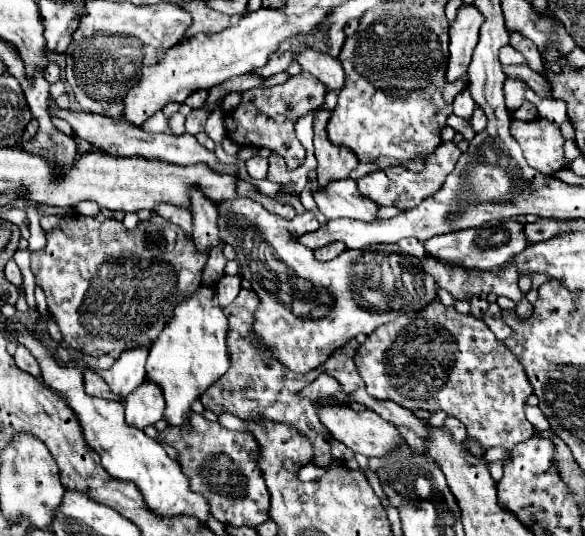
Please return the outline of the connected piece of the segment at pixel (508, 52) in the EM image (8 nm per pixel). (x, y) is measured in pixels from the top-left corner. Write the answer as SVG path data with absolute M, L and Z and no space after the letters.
M510 45L503 46L500 49L499 60L502 67L508 66L508 65L519 65L519 64L527 65L528 64L528 62L526 62L523 55L520 52L516 51Z

